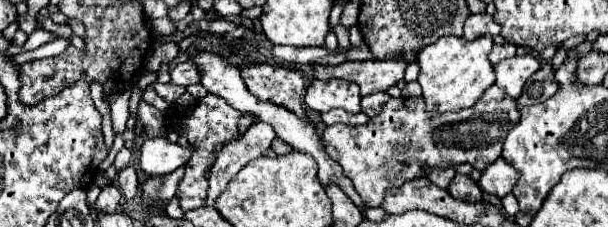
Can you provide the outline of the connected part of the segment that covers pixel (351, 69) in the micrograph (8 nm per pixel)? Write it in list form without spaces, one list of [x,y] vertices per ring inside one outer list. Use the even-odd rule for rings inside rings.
[[[345,61],[339,65],[313,65],[315,79],[347,79],[361,87],[361,95],[373,91],[387,91],[389,85],[395,85],[403,79],[405,71],[403,61]]]

